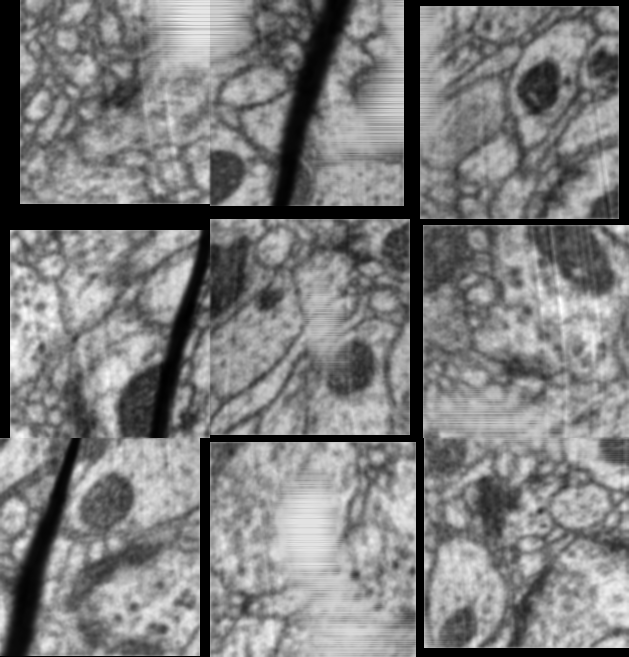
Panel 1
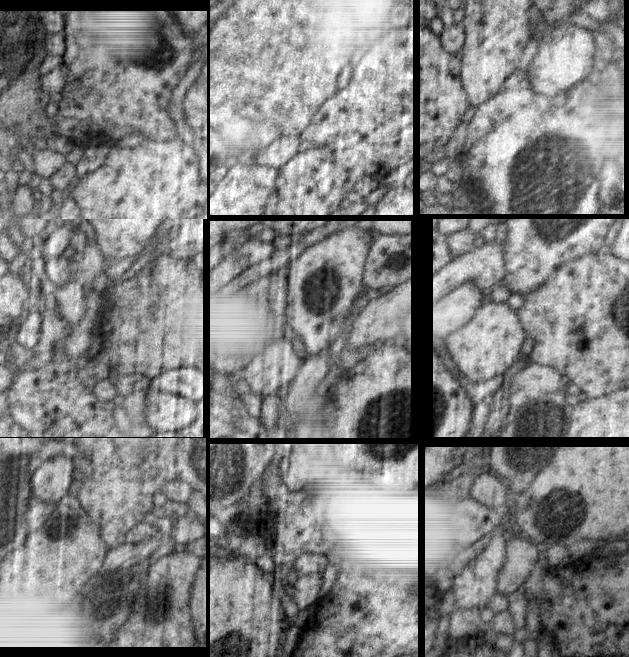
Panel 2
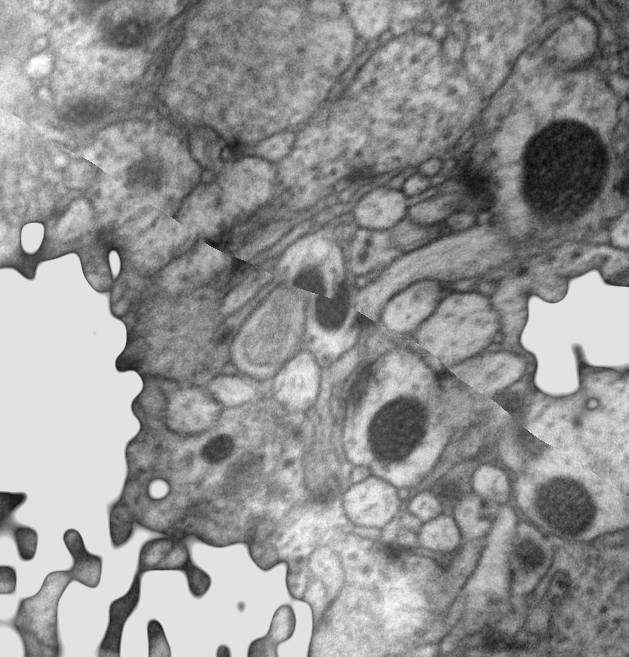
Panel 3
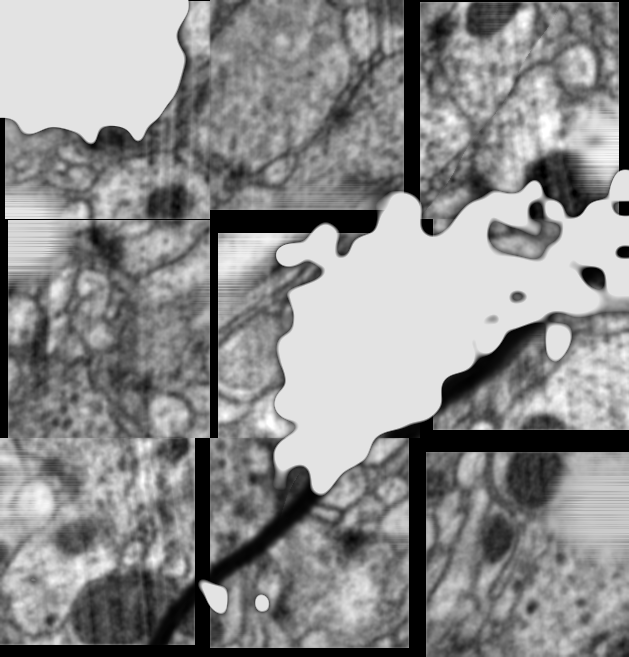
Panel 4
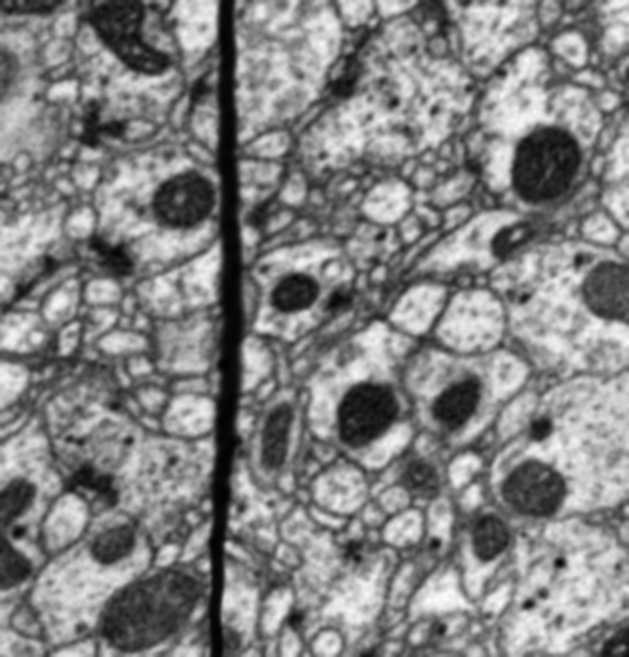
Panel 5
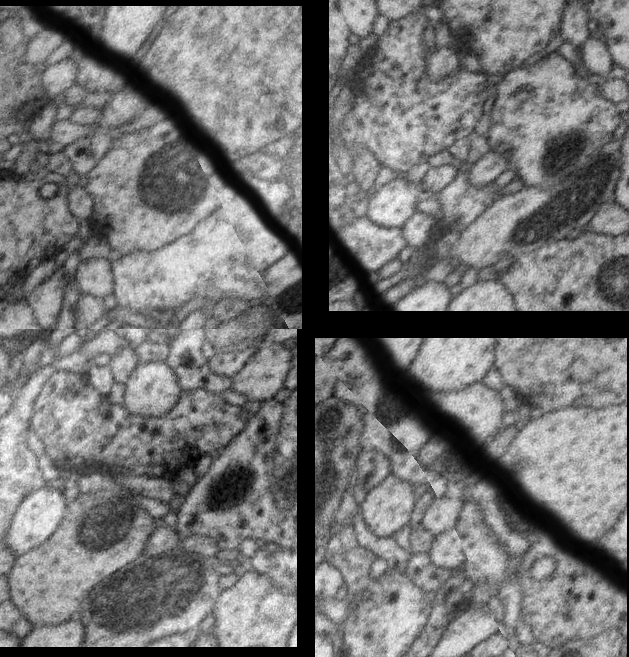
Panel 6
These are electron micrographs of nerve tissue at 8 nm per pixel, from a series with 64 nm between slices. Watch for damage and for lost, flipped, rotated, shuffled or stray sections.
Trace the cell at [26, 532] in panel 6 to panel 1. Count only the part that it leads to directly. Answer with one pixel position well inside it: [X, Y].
[276, 249]

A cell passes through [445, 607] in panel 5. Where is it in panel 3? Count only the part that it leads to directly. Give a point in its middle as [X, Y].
[489, 592]

